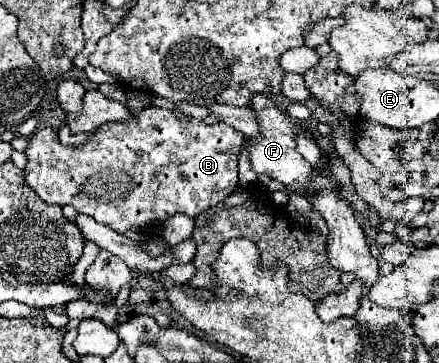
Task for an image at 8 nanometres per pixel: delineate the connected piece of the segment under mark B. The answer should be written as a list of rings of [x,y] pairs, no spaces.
[[[143,108],[127,122],[103,124],[95,136],[79,146],[63,146],[55,128],[41,128],[29,138],[25,184],[31,186],[47,204],[69,204],[77,212],[93,216],[97,222],[123,234],[133,226],[149,226],[153,220],[163,222],[181,212],[191,218],[213,208],[237,188],[237,156],[245,136],[235,128],[217,122],[203,124],[195,120],[181,120],[175,112],[165,108]]]

